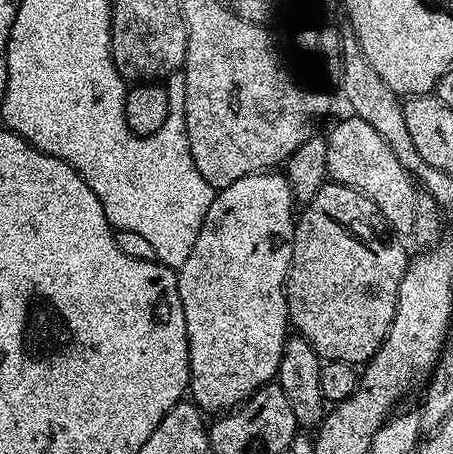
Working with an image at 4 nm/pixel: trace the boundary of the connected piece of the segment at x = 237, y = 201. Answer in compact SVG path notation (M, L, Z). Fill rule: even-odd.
M280 171L252 172L247 178L239 178L239 182L231 182L231 186L220 189L214 195L211 210L207 210L207 218L203 218L199 238L195 238L195 246L191 246L191 255L187 257L187 262L183 262L183 266L177 272L179 298L183 302L183 314L185 315L185 325L189 335L189 387L187 392L192 403L196 404L202 413L224 414L244 404L254 392L264 388L276 377L281 355L283 354L283 346L287 339L287 333L291 328L289 311L285 309L285 275L289 273L289 263L293 253L294 223L295 201L293 191L289 185L289 179Z

